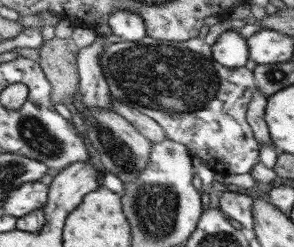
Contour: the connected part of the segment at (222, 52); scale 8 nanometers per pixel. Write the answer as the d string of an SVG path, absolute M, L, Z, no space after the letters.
M236 29L222 33L212 47L213 57L226 68L246 66L251 59L247 38Z

